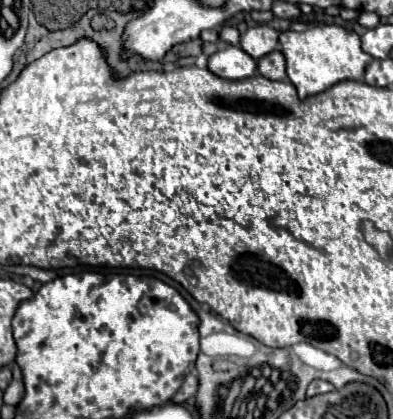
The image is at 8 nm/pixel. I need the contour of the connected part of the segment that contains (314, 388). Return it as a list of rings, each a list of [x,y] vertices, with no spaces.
[[[313,380],[313,382],[309,384],[309,388],[307,388],[307,398],[317,396],[317,394],[325,394],[325,392],[331,392],[331,390],[335,390],[333,384],[329,384],[329,382],[325,382],[325,380]]]

